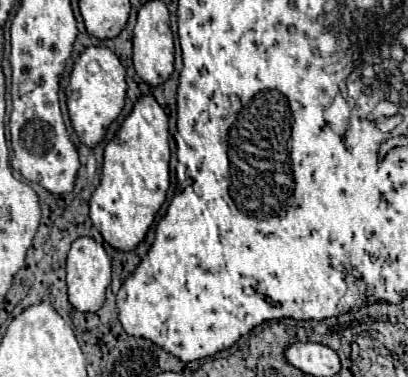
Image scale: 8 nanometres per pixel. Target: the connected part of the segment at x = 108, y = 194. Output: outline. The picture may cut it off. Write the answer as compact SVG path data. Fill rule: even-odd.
M139 95L115 137L105 145L101 181L89 201L89 217L115 249L131 251L145 237L169 187L167 115L153 95Z

